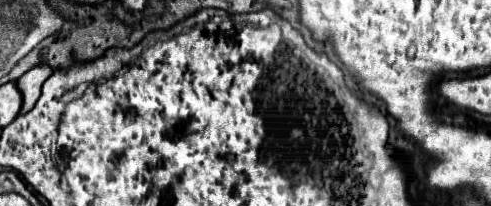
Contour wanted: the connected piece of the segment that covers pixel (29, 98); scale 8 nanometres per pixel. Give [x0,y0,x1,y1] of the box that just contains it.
[17,63,53,113]

